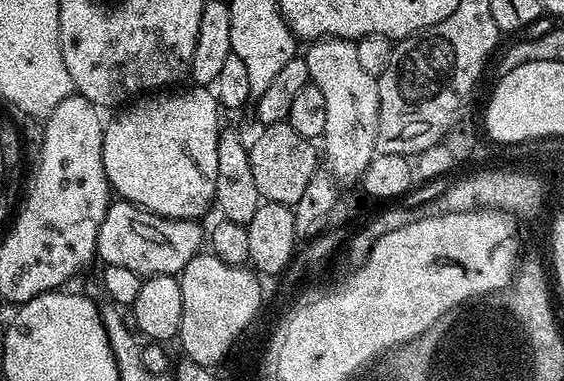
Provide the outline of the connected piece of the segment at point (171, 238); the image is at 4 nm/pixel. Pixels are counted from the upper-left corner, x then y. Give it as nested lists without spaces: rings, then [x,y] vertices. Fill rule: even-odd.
[[[115,199],[105,211],[101,231],[97,231],[97,257],[104,266],[128,268],[142,279],[174,277],[204,248],[205,229],[199,225],[198,220],[162,217],[131,201]]]

